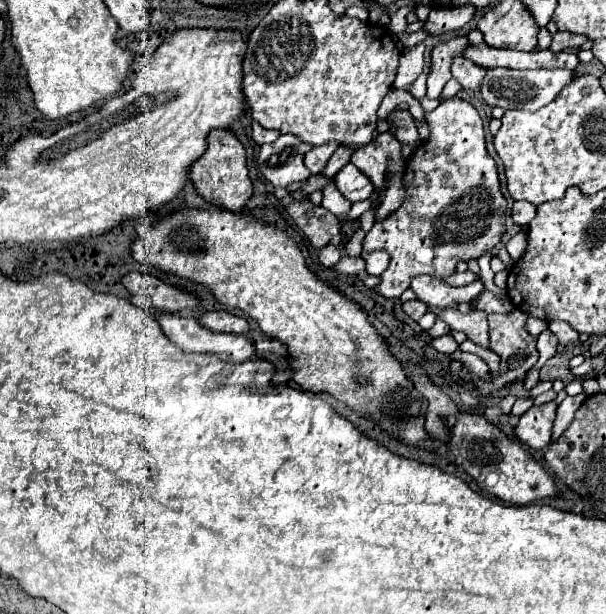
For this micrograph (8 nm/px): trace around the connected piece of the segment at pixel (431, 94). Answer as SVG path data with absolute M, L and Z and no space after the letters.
M459 37L449 39L447 43L439 43L433 53L431 53L431 73L427 77L427 97L429 99L439 99L441 89L449 79L451 79L451 63L457 55L461 55L465 49L465 43Z

